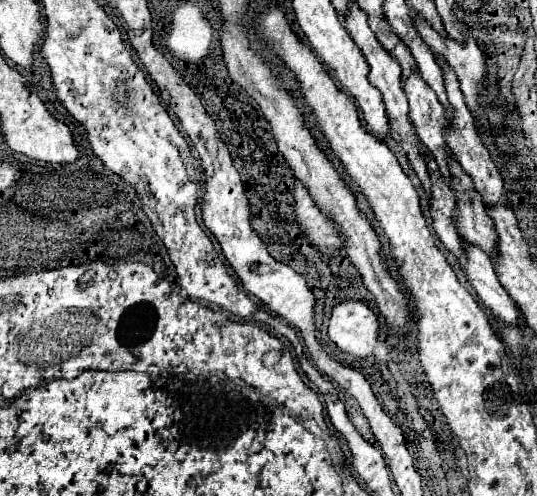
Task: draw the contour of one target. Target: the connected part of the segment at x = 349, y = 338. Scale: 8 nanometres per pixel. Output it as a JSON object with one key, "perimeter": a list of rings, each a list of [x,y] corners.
{"perimeter":[[[361,301],[339,303],[329,319],[329,339],[353,357],[369,357],[379,339],[377,315]]]}

